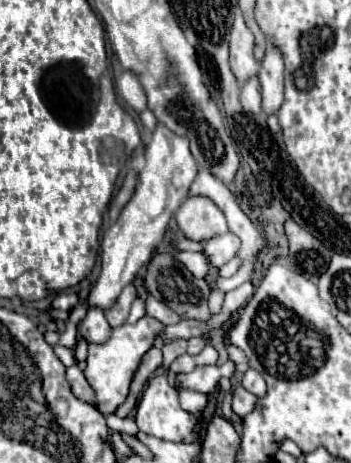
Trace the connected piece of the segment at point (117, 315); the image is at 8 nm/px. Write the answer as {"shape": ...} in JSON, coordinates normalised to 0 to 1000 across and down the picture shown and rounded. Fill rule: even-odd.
{"shape":[[[379,613],[356,618],[356,626],[345,631],[345,639],[339,639],[333,657],[299,674],[305,695],[316,700],[316,708],[333,708],[333,704],[356,700],[356,691],[362,691],[362,683],[368,683],[373,652],[385,648],[385,635],[390,635],[390,631],[385,631],[385,618],[379,618]]]}

